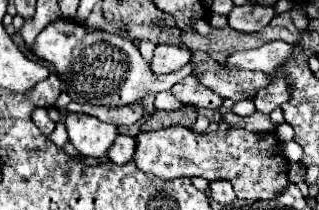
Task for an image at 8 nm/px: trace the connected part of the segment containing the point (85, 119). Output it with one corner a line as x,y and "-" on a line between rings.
68,114
64,126
76,150
90,158
104,156
118,136
118,128
114,124
100,122
98,118
86,114

